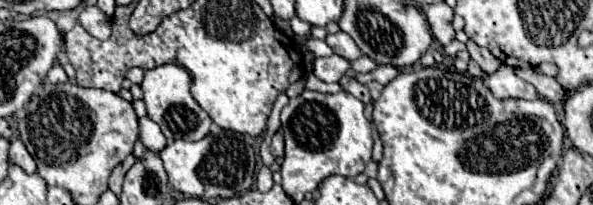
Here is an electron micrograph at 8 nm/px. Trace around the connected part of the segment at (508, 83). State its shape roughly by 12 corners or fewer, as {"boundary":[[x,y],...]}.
{"boundary":[[502,65],[488,77],[496,99],[536,99],[536,89]]}

